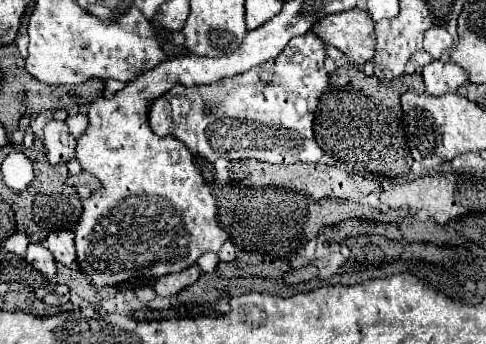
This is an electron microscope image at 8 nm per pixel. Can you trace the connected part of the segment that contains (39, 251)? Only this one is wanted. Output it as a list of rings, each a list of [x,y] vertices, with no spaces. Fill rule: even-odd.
[[[34,242],[28,244],[26,256],[24,256],[36,270],[40,270],[44,276],[54,278],[56,276],[56,260],[52,256],[52,252],[42,244],[42,242]]]

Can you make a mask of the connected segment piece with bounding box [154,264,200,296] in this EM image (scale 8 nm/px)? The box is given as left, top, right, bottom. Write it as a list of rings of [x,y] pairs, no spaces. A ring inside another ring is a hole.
[[[194,264],[182,272],[176,272],[176,274],[166,274],[162,278],[158,278],[154,282],[154,290],[156,294],[160,296],[172,296],[172,294],[178,294],[182,288],[194,284],[200,276],[200,268]]]

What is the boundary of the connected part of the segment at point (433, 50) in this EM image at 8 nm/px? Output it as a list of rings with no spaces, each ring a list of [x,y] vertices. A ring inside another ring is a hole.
[[[432,26],[424,34],[424,50],[432,58],[440,58],[452,46],[452,42],[454,38],[448,34],[448,30],[444,30],[444,26]]]

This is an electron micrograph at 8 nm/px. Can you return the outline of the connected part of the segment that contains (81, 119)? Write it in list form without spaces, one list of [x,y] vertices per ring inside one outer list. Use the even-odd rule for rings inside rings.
[[[76,114],[76,116],[68,116],[68,118],[66,118],[66,124],[68,124],[70,132],[72,132],[76,138],[82,134],[82,130],[86,130],[86,122],[88,122],[88,118],[86,118],[84,114]]]

